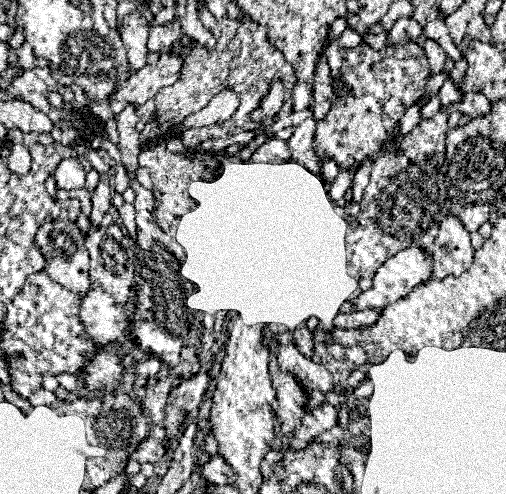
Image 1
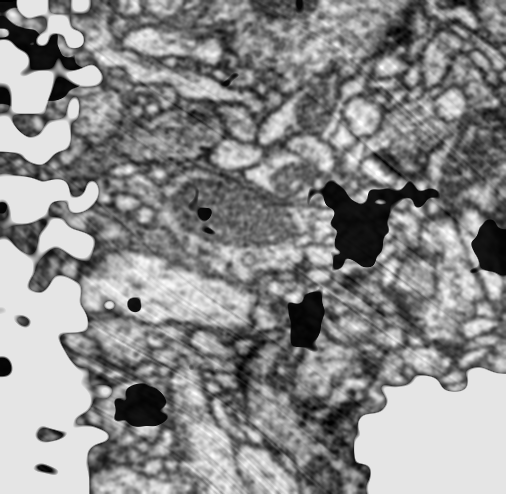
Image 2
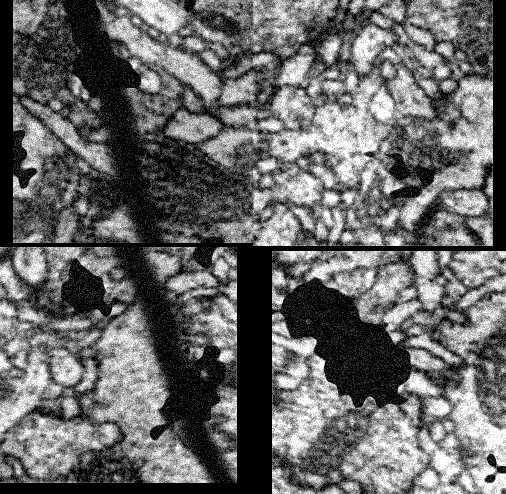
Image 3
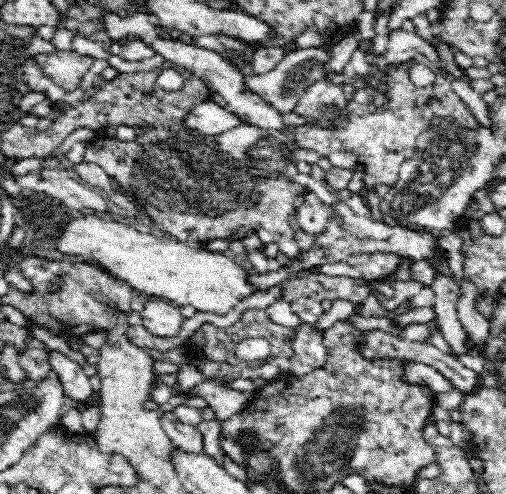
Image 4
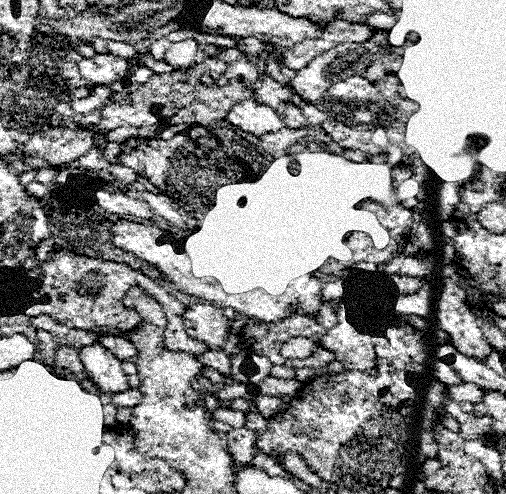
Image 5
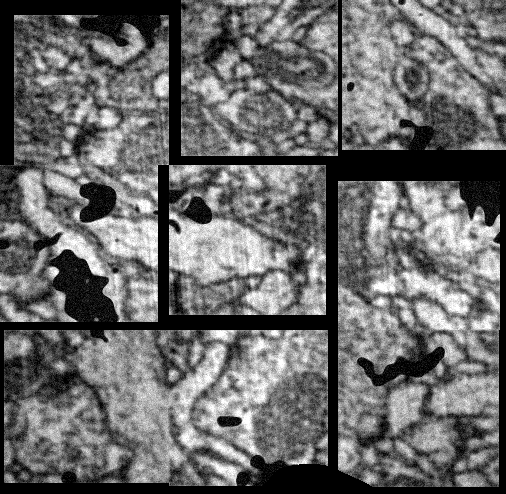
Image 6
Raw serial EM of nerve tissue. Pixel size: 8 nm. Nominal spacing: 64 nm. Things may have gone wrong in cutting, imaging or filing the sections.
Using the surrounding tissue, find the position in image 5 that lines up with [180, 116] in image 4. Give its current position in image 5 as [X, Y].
[216, 116]

